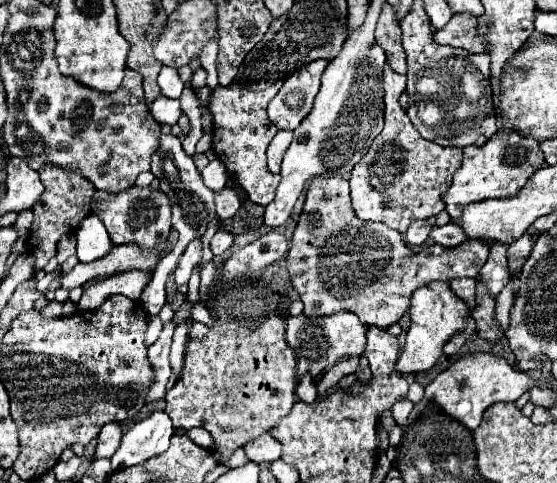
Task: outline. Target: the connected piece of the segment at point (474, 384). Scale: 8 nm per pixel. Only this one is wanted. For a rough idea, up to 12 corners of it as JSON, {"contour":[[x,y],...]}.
{"contour":[[493,353],[457,359],[425,387],[407,427],[435,399],[473,431],[489,405],[537,377]]}

